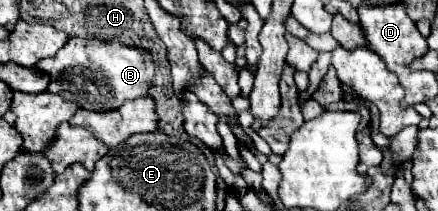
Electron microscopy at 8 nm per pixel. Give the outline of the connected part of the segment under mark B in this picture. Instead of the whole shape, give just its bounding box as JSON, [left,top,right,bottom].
[38,37,154,111]

